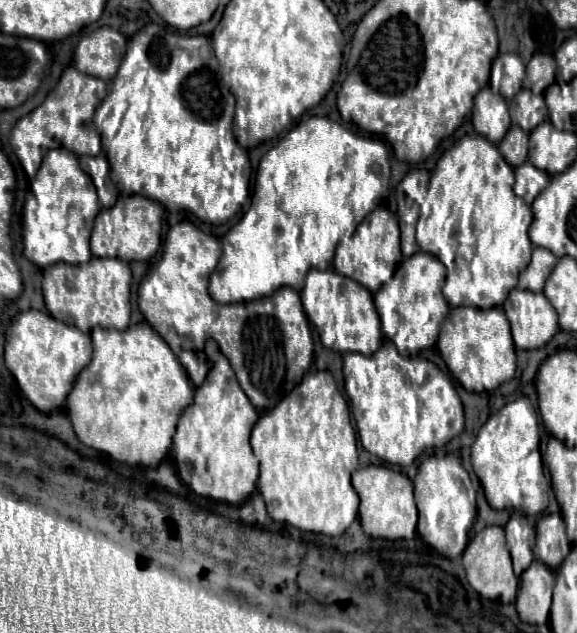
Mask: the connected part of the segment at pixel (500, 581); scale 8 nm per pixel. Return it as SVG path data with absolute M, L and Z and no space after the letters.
M486 527L482 533L478 533L466 547L462 555L462 565L466 569L468 583L486 599L498 599L502 603L514 603L518 579L512 571L510 553L506 549L504 541L504 529L502 527Z

